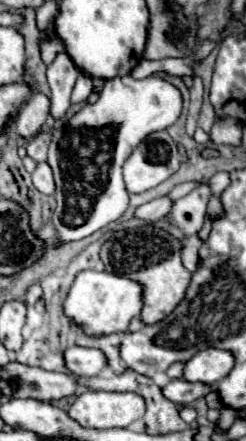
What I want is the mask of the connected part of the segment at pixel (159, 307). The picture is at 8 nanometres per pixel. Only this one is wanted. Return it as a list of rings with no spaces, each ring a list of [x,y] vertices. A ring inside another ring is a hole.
[[[150,224],[134,230],[114,232],[112,238],[104,242],[100,258],[106,266],[106,272],[130,278],[142,286],[144,308],[140,312],[140,320],[144,324],[156,324],[164,320],[180,304],[190,282],[190,274],[180,262],[180,240]]]

